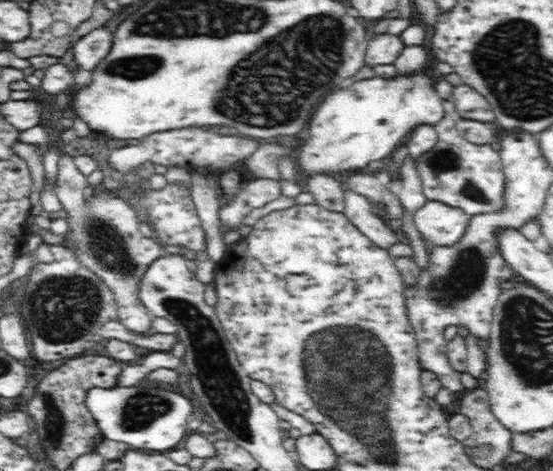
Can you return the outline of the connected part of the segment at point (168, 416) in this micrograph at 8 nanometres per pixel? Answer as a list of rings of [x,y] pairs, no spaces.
[[[94,387],[87,392],[86,406],[105,438],[121,441],[122,446],[153,451],[176,448],[189,433],[187,419],[193,411],[189,399],[159,387]]]

